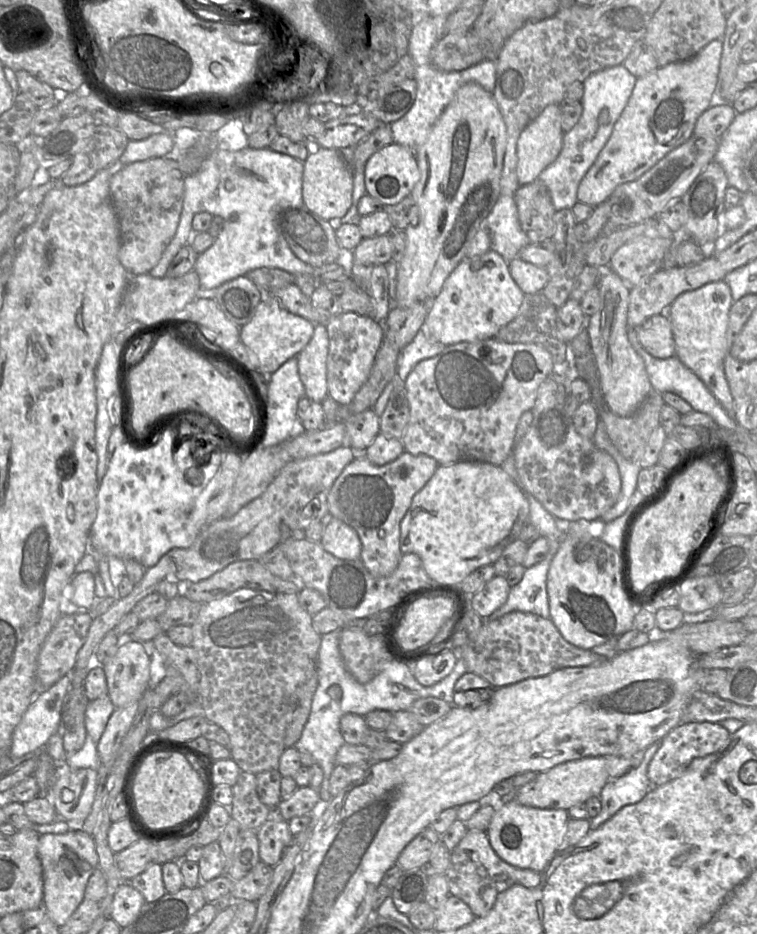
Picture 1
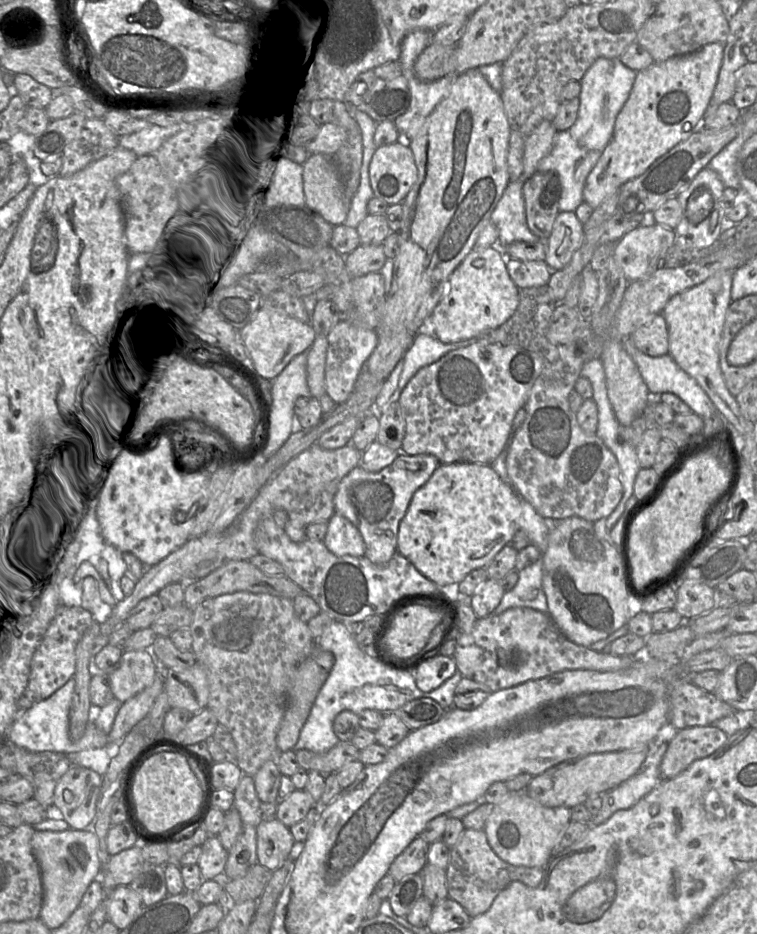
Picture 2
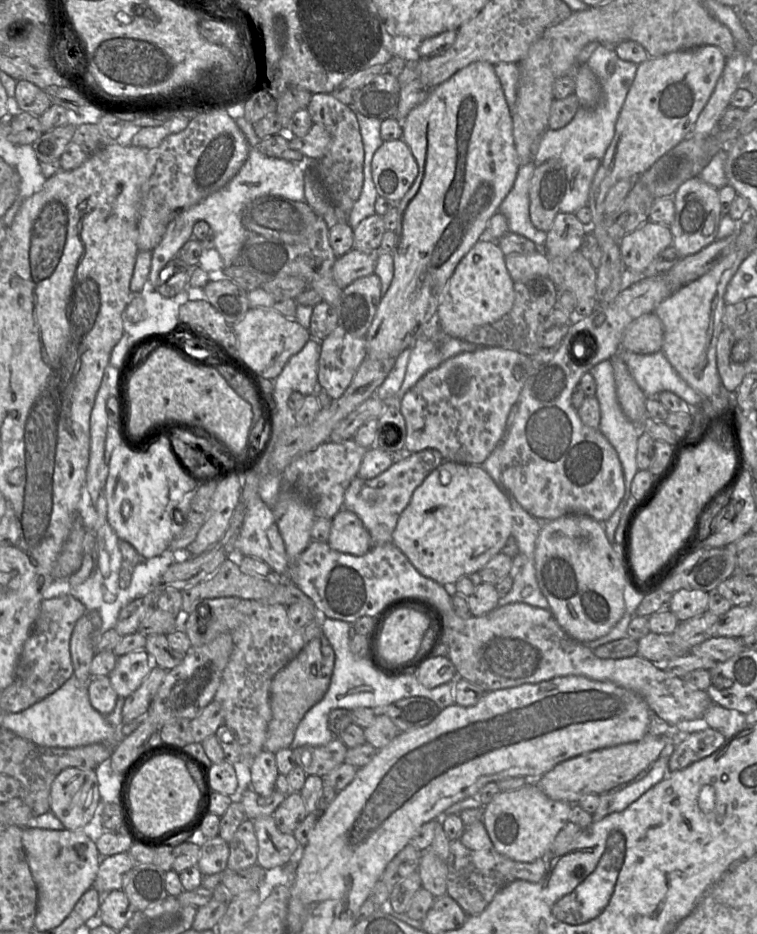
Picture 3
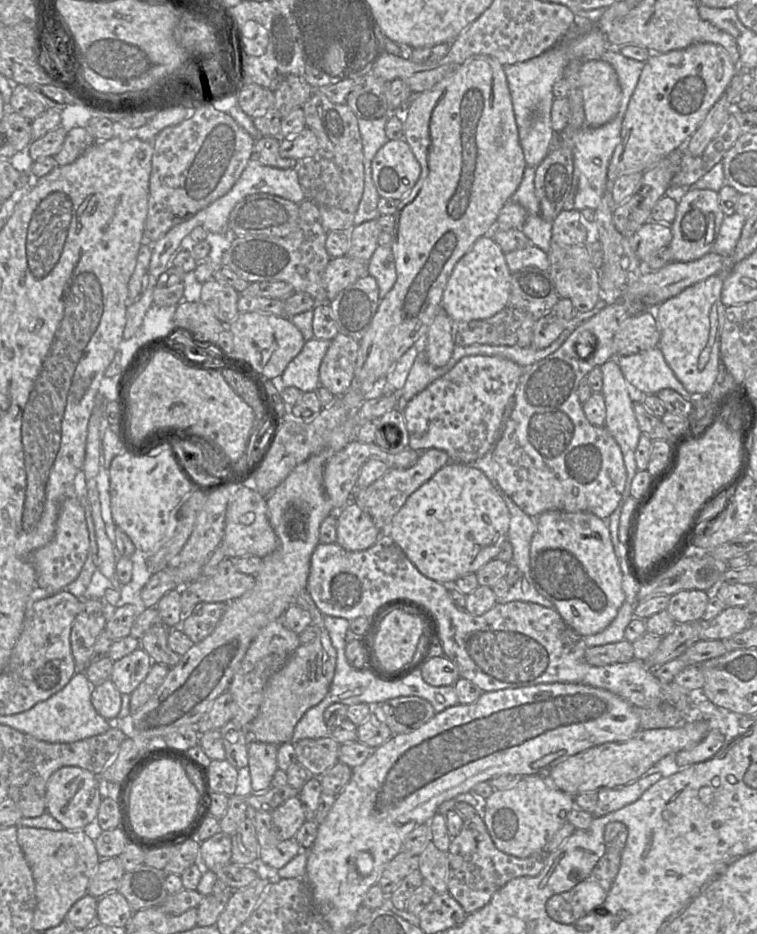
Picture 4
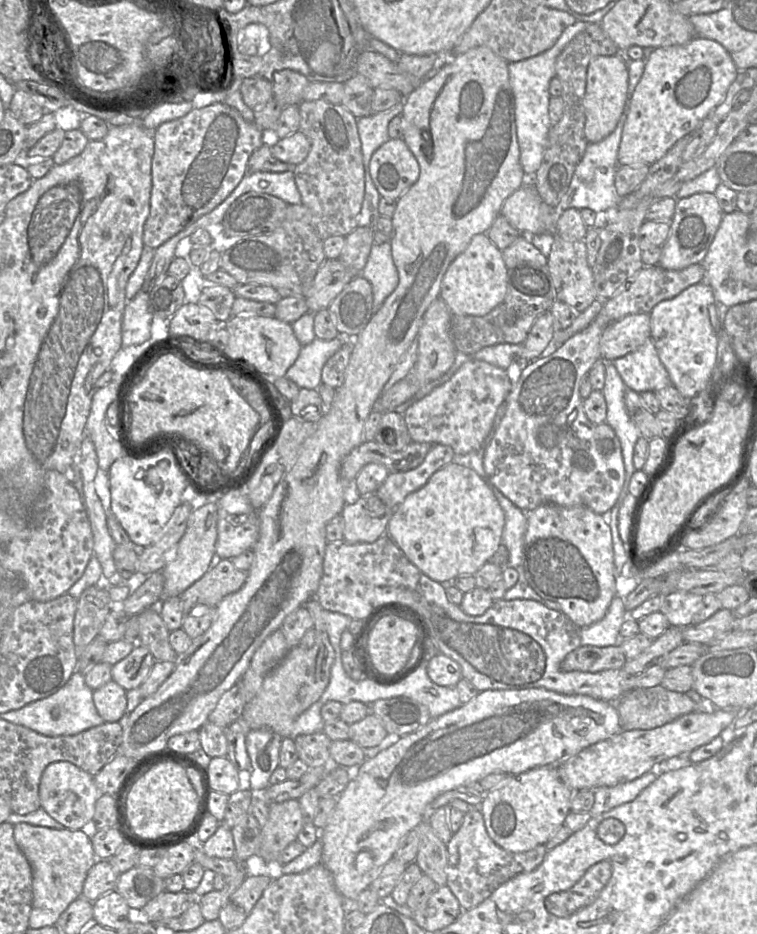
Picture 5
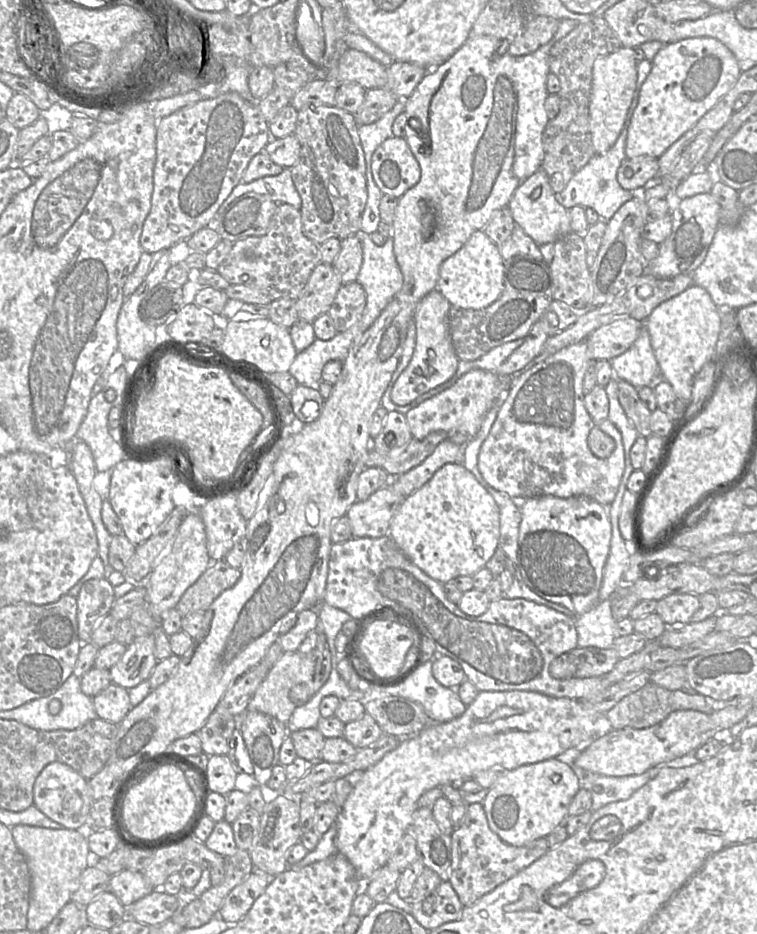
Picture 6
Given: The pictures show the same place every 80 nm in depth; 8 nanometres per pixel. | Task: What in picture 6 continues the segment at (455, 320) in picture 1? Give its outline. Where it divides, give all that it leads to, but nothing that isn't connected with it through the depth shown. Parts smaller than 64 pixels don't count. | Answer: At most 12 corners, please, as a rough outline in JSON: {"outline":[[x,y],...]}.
{"outline":[[483,230],[442,262],[436,289],[453,307],[486,308],[504,261]]}

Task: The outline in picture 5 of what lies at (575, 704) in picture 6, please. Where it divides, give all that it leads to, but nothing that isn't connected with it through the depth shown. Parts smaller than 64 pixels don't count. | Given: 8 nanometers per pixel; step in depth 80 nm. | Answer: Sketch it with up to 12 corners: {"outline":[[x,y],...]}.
{"outline":[[480,691],[367,751],[319,832],[354,908],[439,795],[556,766],[616,704]]}

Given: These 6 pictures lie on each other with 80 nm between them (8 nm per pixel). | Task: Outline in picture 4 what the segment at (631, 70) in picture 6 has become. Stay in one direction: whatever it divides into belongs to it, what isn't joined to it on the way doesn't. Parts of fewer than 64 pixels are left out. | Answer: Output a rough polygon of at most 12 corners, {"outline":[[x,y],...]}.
{"outline":[[583,62],[586,127],[613,120],[621,87],[613,66]]}

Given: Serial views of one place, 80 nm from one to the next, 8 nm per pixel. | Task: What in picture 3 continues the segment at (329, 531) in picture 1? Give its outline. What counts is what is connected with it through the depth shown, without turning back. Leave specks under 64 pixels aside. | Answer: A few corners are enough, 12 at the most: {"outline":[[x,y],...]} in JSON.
{"outline":[[342,508],[331,521],[333,550],[363,556],[370,534],[357,514]]}

